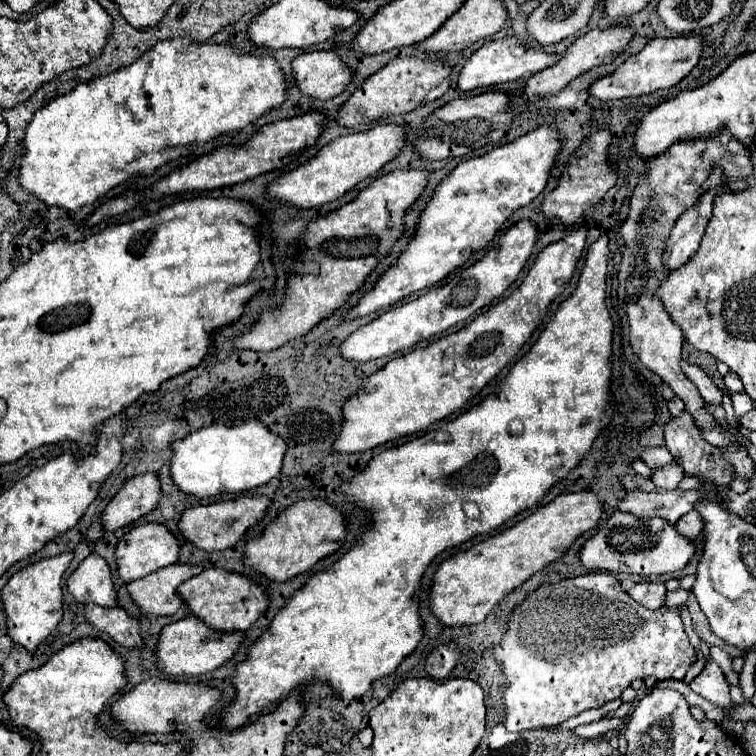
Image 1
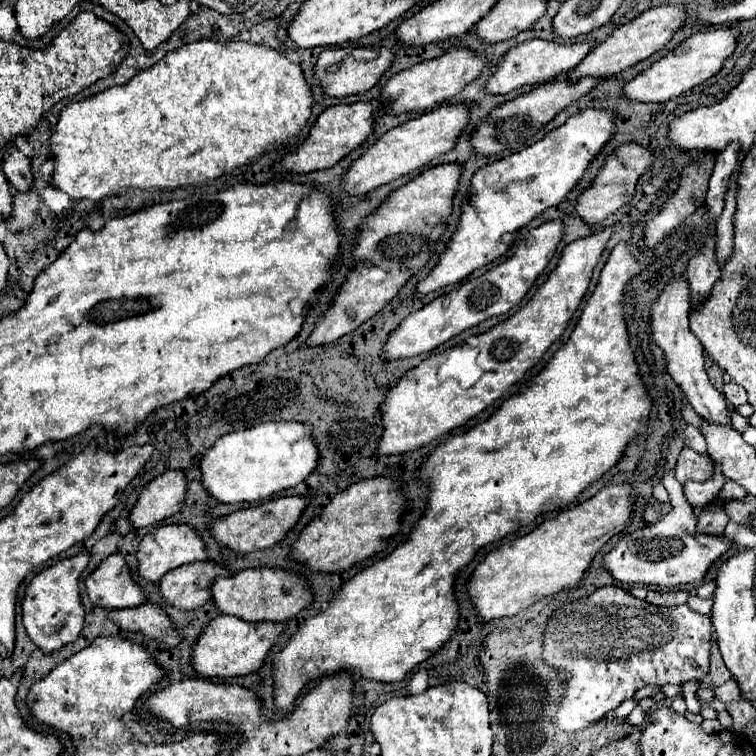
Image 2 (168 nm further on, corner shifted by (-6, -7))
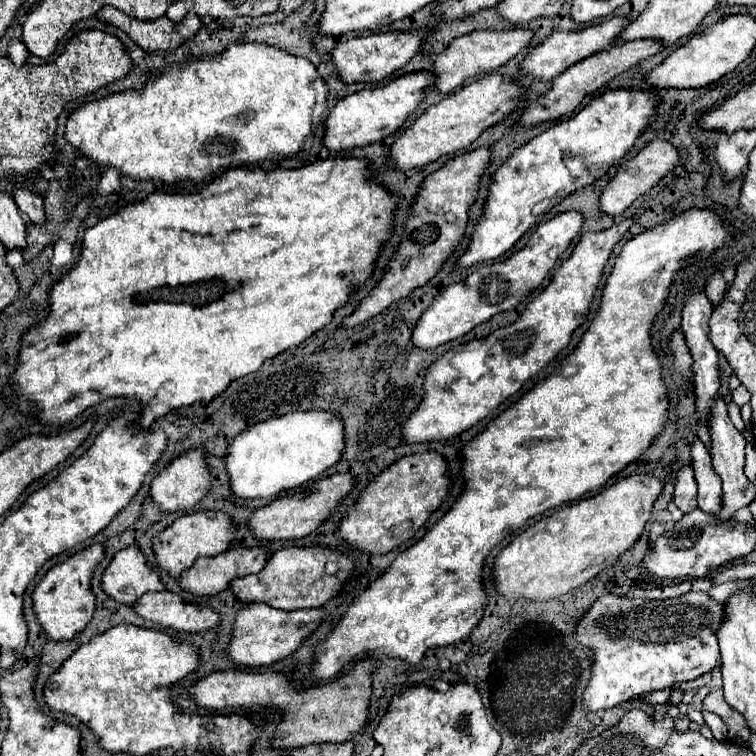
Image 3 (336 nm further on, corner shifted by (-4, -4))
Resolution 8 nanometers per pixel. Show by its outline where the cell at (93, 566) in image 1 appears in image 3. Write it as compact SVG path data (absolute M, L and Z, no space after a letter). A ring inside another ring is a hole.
M134 544L114 556L110 566L104 570L102 588L114 600L134 604L146 592L164 590L164 584L158 572L146 562L144 552Z

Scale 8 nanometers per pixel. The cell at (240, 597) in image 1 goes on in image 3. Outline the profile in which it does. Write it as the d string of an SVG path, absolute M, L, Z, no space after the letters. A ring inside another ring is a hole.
M308 546L308 548L282 548L272 554L264 570L258 574L240 576L230 584L230 590L238 596L240 602L266 602L278 610L304 610L320 608L330 598L334 598L342 586L352 578L356 564L352 558L334 548Z

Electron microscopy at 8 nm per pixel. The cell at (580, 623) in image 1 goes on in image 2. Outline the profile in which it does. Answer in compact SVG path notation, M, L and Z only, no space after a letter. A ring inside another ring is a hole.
M604 585L572 607L572 611L554 611L542 635L542 661L560 673L566 673L566 679L562 679L564 691L558 713L552 719L552 725L560 731L574 733L604 719L644 685L682 685L692 679L702 679L708 673L712 621L708 615L692 611L686 603L662 609L650 603L646 605L646 601L632 597L618 585Z

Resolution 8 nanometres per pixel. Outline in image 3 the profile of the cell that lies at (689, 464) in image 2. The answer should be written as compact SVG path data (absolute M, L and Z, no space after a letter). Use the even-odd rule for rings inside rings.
M684 466L678 474L678 480L676 480L676 492L674 492L674 504L678 506L678 510L682 514L688 514L692 510L696 510L696 480L694 480L694 474L692 474L692 468L690 466Z

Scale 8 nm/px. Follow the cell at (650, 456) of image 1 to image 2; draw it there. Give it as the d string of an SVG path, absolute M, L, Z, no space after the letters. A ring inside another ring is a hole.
M674 469L662 477L662 484L670 498L672 511L660 517L656 523L646 523L644 529L636 529L624 535L616 547L606 553L604 569L620 583L636 583L636 585L656 585L656 587L676 587L688 583L700 583L708 571L708 567L724 555L732 541L698 535L696 533L696 513L692 505L684 499L682 483L674 477Z

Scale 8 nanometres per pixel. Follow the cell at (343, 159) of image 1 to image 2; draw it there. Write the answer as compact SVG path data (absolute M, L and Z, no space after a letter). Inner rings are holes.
M440 105L430 113L424 113L416 119L410 119L390 129L342 173L342 189L348 195L366 195L384 183L390 183L422 165L428 165L432 159L444 155L454 147L466 123L468 123L466 105Z

